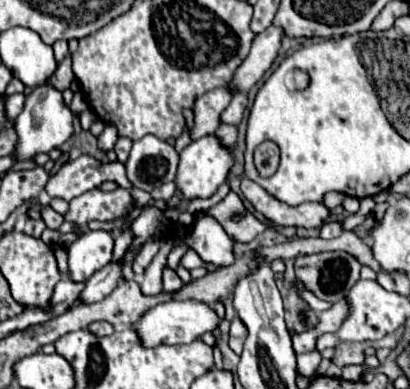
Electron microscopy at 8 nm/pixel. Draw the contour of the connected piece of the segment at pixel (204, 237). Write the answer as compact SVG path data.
M202 215L198 217L186 235L188 247L192 247L202 261L216 265L216 267L228 267L234 263L234 243L226 235L226 231L218 225L216 219Z

